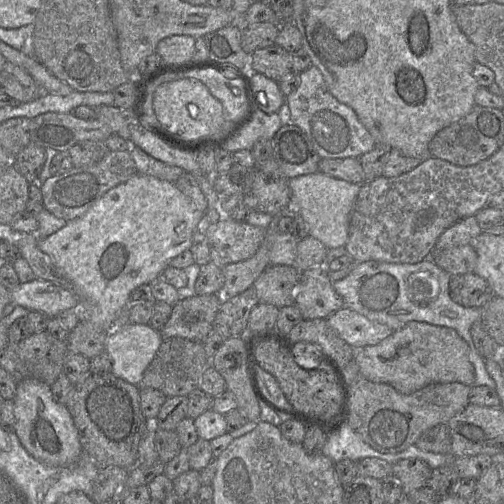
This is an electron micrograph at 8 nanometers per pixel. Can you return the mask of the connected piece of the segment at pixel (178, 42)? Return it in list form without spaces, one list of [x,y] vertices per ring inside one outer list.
[[[175,35],[161,40],[156,52],[168,65],[181,68],[196,61],[193,59],[195,38],[191,36]]]

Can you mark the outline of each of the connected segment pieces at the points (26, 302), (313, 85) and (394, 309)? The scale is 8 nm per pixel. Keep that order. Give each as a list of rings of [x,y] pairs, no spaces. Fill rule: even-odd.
[[[35,278],[20,283],[11,290],[11,303],[29,311],[40,311],[48,317],[57,317],[68,309],[74,309],[78,300],[70,288],[64,288],[53,282]]]
[[[310,66],[299,74],[299,85],[286,97],[285,120],[299,127],[321,158],[359,158],[372,151],[377,143],[349,106],[339,102],[328,90],[320,71]]]
[[[431,259],[415,264],[366,261],[358,263],[348,276],[333,285],[342,297],[344,306],[388,326],[393,331],[411,321],[454,329],[469,346],[469,360],[475,370],[474,385],[496,389],[494,380],[486,370],[485,359],[475,348],[470,333],[473,323],[481,320],[481,307],[464,307],[454,302],[449,294],[451,277]]]

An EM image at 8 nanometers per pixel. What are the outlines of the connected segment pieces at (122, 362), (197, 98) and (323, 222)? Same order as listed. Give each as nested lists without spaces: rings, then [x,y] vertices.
[[[120,323],[106,338],[105,351],[111,358],[111,372],[138,386],[162,341],[159,330],[149,324]]]
[[[181,79],[161,84],[153,95],[153,110],[157,119],[169,131],[189,142],[220,139],[227,135],[232,122],[224,121],[223,106],[200,81]]]
[[[317,171],[289,178],[289,187],[292,208],[307,224],[309,235],[321,241],[328,249],[346,246],[350,216],[361,185],[349,183]]]

